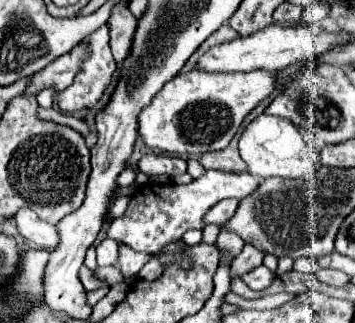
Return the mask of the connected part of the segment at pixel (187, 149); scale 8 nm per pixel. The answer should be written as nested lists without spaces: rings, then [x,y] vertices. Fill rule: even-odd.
[[[192,70],[164,84],[154,100],[138,114],[138,136],[146,146],[172,154],[202,154],[228,146],[244,116],[274,90],[274,72],[204,74]]]

